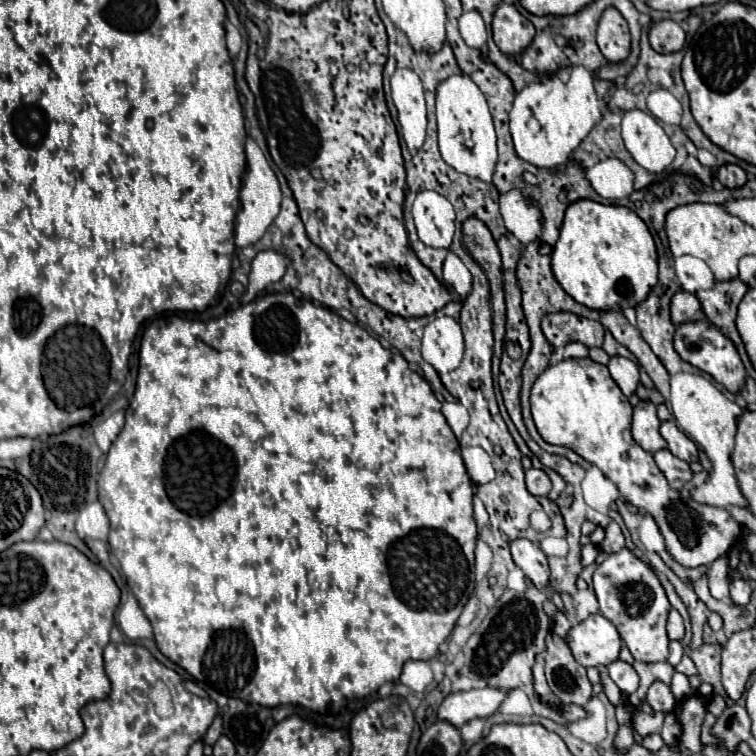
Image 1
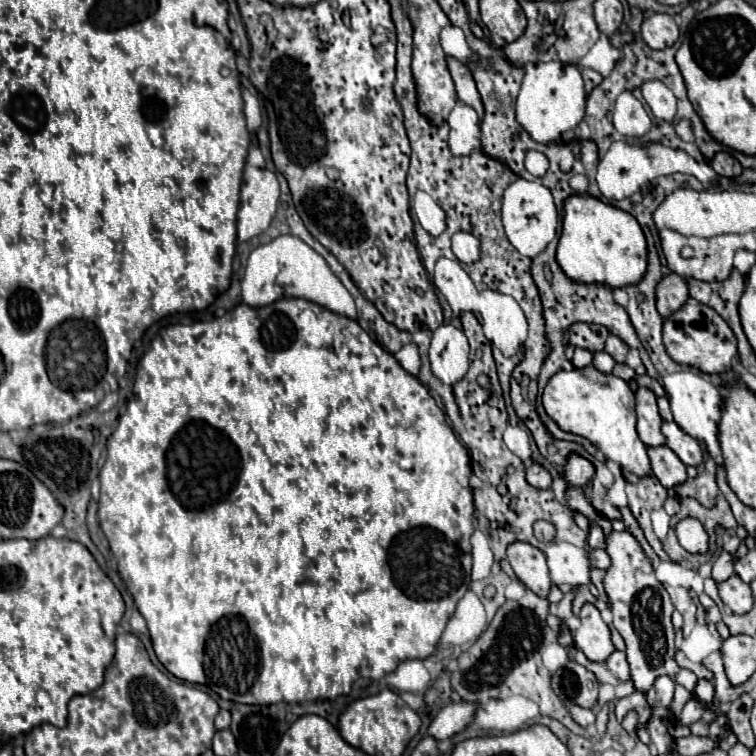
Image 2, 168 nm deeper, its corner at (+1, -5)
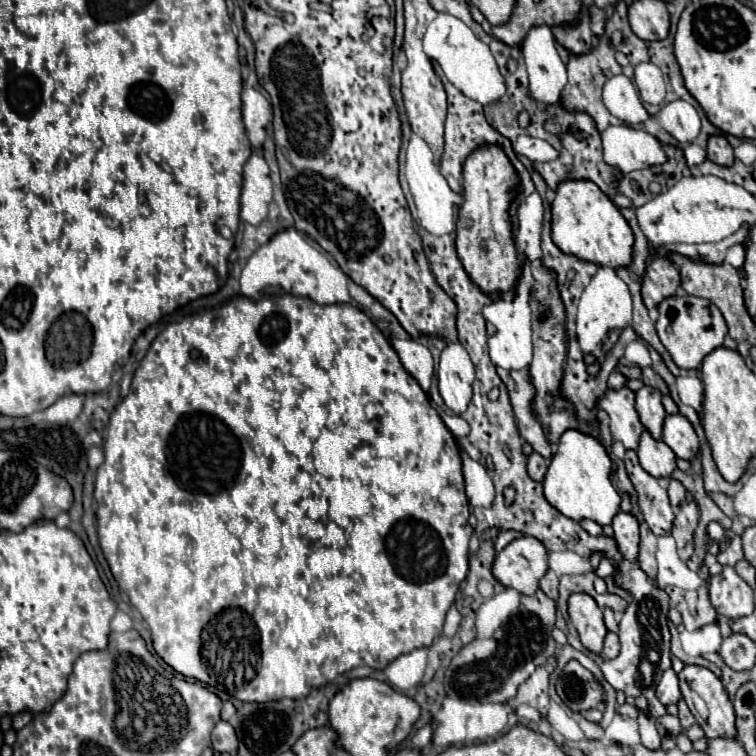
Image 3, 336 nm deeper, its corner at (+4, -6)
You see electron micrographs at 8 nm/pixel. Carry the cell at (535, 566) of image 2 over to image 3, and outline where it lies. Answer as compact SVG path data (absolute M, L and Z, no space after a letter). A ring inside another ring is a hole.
M521 536L513 540L495 556L493 574L509 588L521 594L535 594L539 590L539 580L547 572L547 550L533 536Z

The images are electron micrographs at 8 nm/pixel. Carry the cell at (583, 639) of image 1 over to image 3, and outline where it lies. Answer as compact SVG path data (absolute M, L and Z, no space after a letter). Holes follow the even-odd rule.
M571 594L569 620L577 628L583 646L593 654L601 654L607 628L603 624L601 608L595 604L595 600L589 594Z

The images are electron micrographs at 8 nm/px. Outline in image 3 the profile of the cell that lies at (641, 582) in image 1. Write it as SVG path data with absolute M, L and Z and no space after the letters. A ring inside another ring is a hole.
M619 512L613 518L613 530L615 530L615 542L621 552L621 562L617 564L615 572L615 584L623 588L629 594L629 604L623 612L623 618L619 622L619 640L621 640L621 652L615 660L605 660L601 664L605 680L615 688L625 692L627 696L645 696L649 700L649 712L655 714L655 718L665 716L665 706L655 698L655 688L659 684L661 674L671 668L671 634L667 626L667 612L669 612L669 596L663 588L655 584L639 566L639 524L633 518L633 514Z

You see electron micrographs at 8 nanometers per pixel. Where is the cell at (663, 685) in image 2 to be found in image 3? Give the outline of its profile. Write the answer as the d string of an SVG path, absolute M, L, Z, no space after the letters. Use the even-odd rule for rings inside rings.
M673 668L663 672L663 678L657 686L655 696L659 698L661 704L677 704L681 700L681 690L679 690L679 682L677 682L677 674L673 672Z

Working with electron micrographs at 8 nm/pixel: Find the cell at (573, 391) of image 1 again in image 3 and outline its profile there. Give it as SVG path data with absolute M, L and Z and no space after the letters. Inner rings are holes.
M627 386L619 390L607 390L597 398L595 410L609 414L609 432L615 442L621 442L627 450L637 450L643 424L635 410L635 392Z

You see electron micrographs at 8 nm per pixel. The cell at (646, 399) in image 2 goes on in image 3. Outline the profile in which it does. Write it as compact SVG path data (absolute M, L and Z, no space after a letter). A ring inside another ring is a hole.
M643 386L641 390L637 390L635 408L639 412L639 420L645 426L645 430L655 440L659 440L661 430L663 430L663 420L665 420L665 410L663 410L663 404L661 404L661 392L657 388Z

